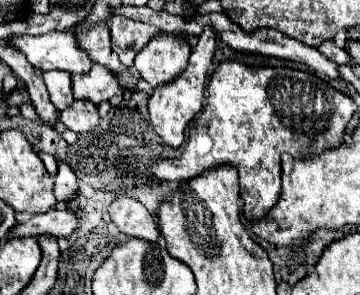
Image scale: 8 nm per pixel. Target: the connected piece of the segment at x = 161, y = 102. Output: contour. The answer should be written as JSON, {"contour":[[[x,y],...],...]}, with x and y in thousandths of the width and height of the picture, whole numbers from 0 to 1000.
{"contour":[[[567,92],[567,112],[556,119],[550,153],[533,159],[533,186],[528,186],[511,254],[500,254],[500,268],[489,268],[489,281],[467,281],[467,295],[433,295],[433,308],[422,315],[422,329],[411,342],[417,417],[422,417],[428,444],[450,464],[450,478],[461,492],[472,492],[478,505],[494,505],[506,492],[517,424],[561,369],[572,261],[589,234],[589,200],[594,200],[594,159],[600,159],[600,112],[589,92]]]}

